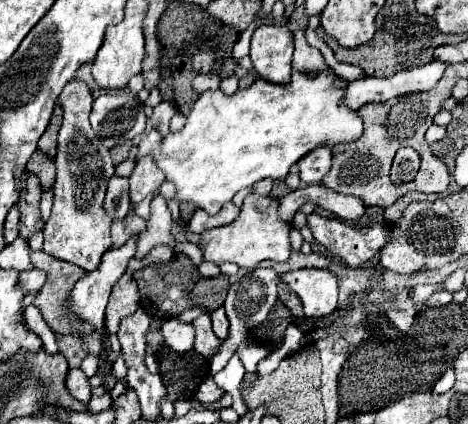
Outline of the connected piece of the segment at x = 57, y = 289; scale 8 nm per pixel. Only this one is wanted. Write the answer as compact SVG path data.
M30 250L30 260L34 268L40 268L48 274L48 282L40 288L40 292L34 298L34 306L40 308L46 324L60 334L74 334L90 332L90 326L84 326L78 320L72 320L68 316L68 308L64 302L70 296L72 286L78 278L84 276L84 270L76 268L76 264L68 264L64 260L56 260L44 252Z

